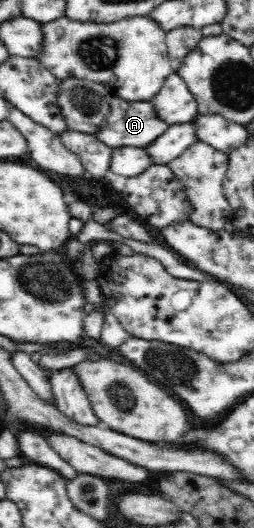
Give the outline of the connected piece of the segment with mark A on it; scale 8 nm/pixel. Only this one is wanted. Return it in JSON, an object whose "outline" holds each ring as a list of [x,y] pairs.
{"outline":[[[111,99],[110,114],[95,134],[99,141],[112,149],[120,147],[143,148],[169,129],[155,113],[150,102],[130,102]]]}

